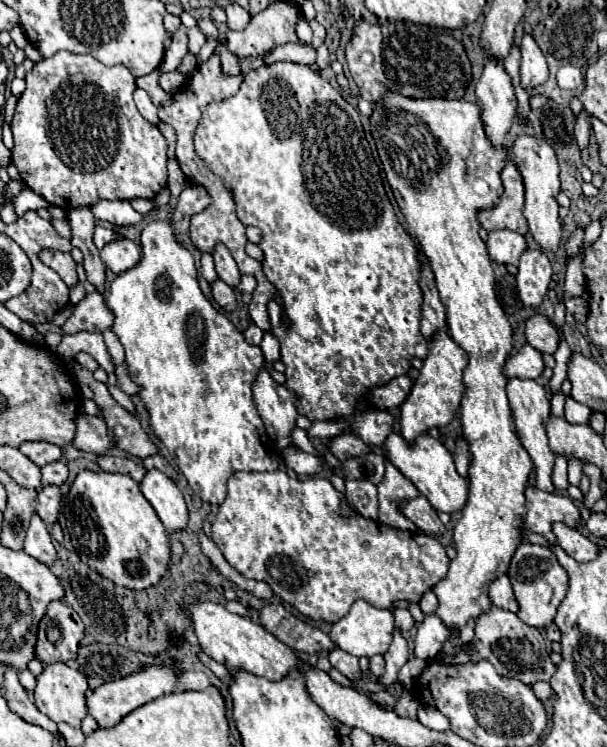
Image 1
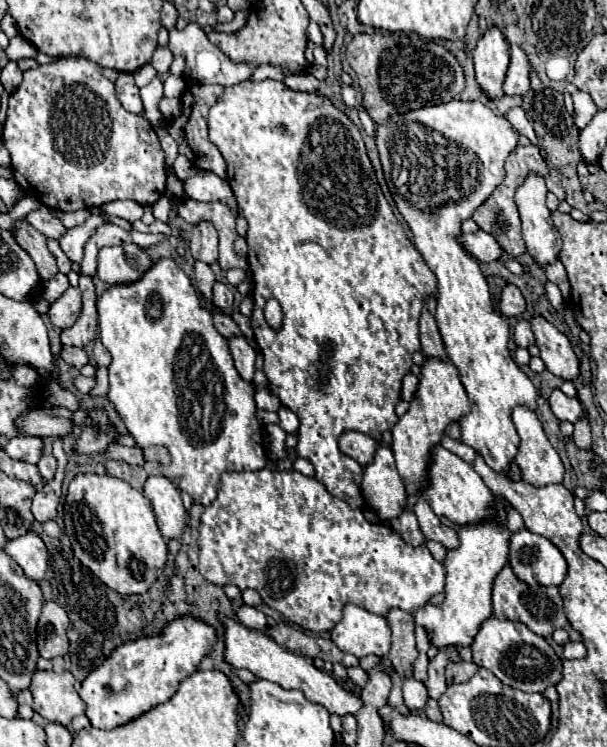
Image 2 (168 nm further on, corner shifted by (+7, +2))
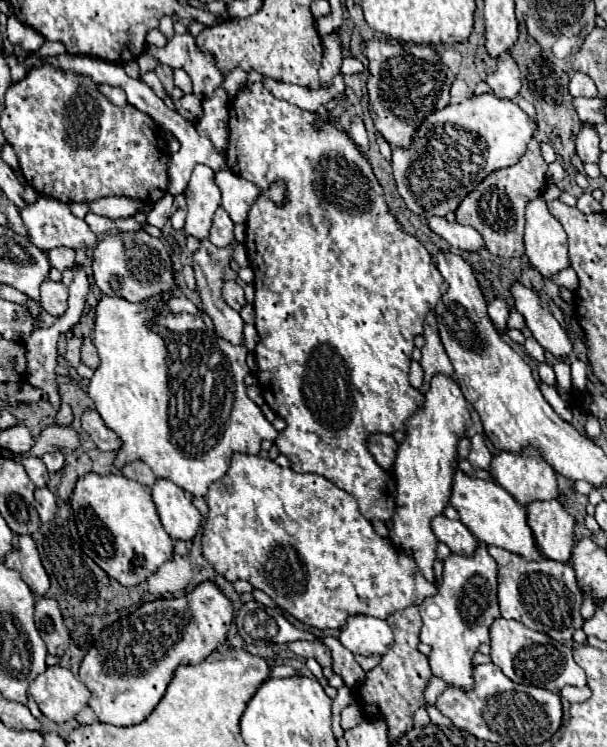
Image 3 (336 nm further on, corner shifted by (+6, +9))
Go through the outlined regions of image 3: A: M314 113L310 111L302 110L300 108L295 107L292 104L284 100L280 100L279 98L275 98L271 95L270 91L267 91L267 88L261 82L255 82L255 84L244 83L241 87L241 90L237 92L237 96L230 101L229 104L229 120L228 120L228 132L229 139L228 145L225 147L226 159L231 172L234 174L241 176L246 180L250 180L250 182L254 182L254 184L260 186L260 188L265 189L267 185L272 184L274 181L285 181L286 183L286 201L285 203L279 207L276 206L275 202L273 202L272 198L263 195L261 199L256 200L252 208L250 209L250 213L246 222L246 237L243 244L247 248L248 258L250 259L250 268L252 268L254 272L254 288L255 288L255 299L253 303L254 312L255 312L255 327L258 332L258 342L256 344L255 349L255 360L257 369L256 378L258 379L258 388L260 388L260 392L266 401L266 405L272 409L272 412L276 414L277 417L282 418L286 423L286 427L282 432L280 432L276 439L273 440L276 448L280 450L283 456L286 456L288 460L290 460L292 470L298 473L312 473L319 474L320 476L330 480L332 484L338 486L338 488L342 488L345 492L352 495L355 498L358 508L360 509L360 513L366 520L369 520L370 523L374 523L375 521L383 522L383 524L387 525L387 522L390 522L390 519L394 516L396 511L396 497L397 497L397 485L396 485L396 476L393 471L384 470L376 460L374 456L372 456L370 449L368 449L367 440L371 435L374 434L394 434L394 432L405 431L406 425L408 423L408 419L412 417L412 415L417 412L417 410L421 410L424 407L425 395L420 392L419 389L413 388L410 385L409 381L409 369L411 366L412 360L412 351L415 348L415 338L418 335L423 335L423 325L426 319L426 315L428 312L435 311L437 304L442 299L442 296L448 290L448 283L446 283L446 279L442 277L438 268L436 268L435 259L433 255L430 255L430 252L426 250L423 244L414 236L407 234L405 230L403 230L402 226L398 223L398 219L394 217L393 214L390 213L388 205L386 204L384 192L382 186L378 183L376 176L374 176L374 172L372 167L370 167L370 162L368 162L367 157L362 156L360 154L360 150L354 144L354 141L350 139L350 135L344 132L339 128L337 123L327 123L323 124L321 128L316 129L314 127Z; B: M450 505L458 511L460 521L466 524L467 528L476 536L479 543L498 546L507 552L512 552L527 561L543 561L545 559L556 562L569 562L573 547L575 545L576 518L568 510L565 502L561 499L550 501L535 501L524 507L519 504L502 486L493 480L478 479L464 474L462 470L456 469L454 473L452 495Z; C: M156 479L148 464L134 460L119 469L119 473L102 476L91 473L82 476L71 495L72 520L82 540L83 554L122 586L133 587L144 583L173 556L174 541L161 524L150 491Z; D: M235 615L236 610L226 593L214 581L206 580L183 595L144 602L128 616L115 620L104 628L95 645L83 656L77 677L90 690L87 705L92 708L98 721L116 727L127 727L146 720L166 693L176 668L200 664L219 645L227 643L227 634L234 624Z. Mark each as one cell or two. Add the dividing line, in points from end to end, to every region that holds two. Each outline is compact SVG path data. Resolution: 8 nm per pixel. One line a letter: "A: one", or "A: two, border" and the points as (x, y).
A: one
B: two, border (525, 507), (527, 523), (533, 533), (533, 538), (539, 551), (545, 558)
C: two, border (119, 473), (121, 472), (127, 477), (135, 479), (149, 490)
D: one

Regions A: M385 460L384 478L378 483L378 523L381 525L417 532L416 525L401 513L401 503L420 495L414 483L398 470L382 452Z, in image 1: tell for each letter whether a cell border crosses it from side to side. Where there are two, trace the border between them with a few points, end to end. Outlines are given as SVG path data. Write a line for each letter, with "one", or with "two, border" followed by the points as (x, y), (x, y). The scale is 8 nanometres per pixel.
A: one

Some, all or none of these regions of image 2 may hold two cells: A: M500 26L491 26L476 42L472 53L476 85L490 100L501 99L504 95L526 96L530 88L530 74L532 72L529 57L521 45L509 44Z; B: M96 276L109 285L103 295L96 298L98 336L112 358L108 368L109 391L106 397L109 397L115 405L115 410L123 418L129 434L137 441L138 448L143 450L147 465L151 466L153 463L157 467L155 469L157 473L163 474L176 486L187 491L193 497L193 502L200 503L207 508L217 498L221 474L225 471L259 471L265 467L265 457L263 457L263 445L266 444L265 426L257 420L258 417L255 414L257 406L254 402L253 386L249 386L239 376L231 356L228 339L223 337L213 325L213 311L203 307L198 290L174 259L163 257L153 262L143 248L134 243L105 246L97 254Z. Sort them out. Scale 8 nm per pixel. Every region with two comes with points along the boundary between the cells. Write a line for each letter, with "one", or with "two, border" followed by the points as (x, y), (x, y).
A: two, border (510, 44), (509, 64), (502, 85), (504, 93)
B: two, border (154, 262), (139, 278), (130, 282), (116, 282), (109, 286)

